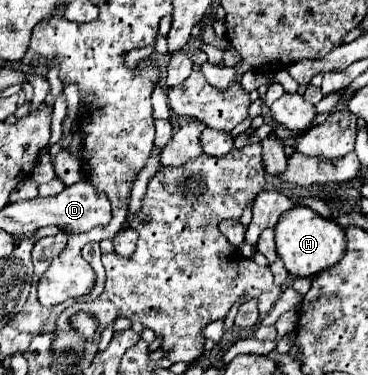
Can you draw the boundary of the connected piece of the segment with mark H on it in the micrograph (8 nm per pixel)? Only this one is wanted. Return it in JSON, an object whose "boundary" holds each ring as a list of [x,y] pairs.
{"boundary":[[[295,206],[279,218],[279,224],[275,228],[275,242],[277,254],[283,260],[289,274],[311,276],[337,264],[343,258],[347,240],[345,230],[339,224],[335,224],[335,220],[327,220],[307,206]]]}

